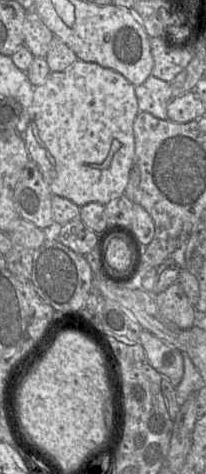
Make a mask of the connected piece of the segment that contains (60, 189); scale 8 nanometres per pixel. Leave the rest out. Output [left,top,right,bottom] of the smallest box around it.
[24,60,139,207]

